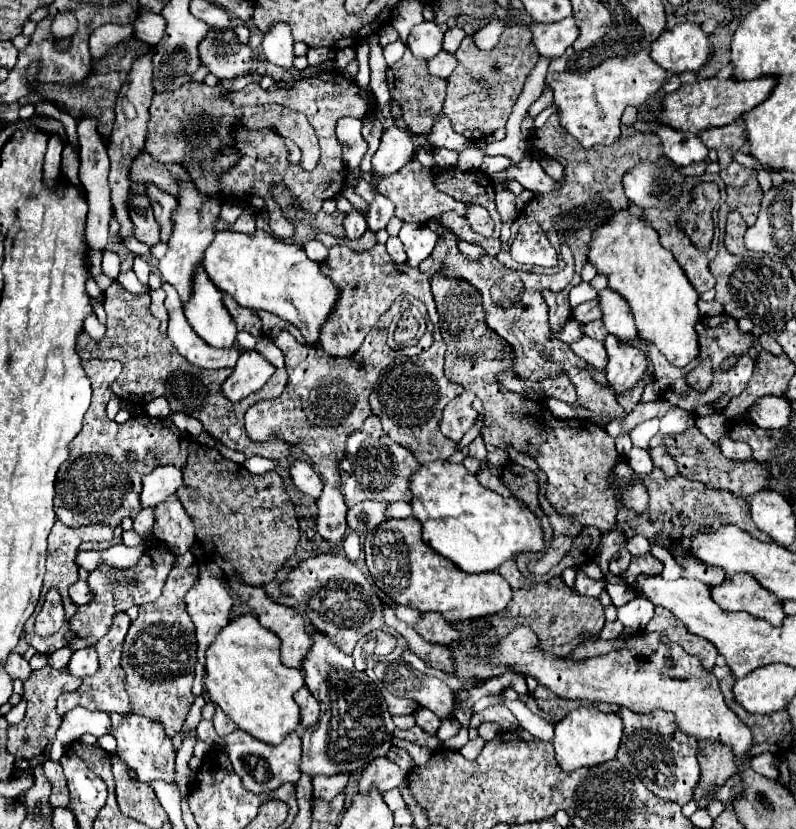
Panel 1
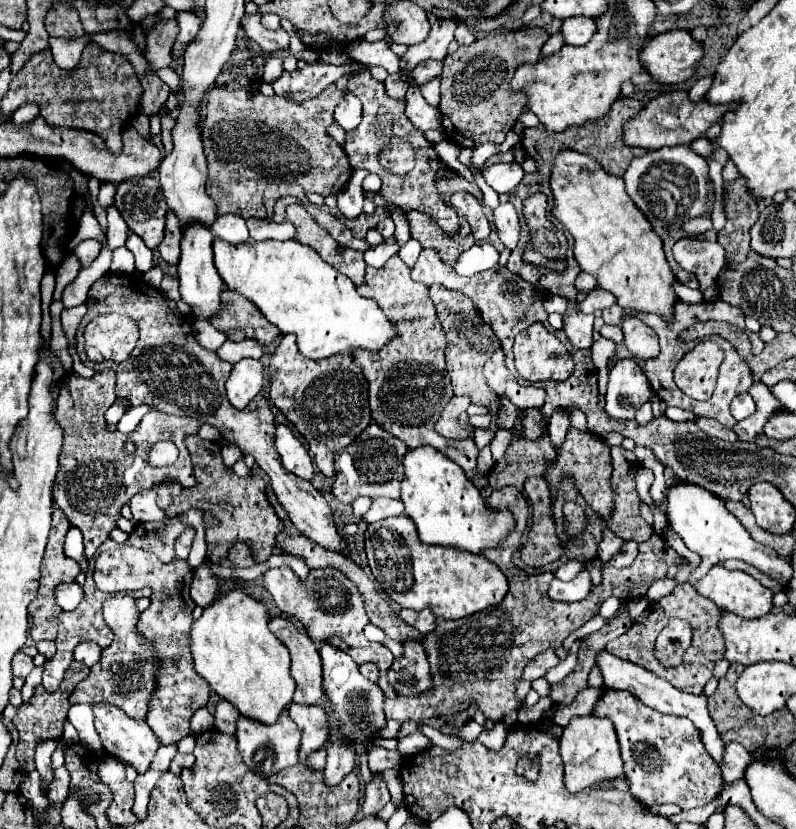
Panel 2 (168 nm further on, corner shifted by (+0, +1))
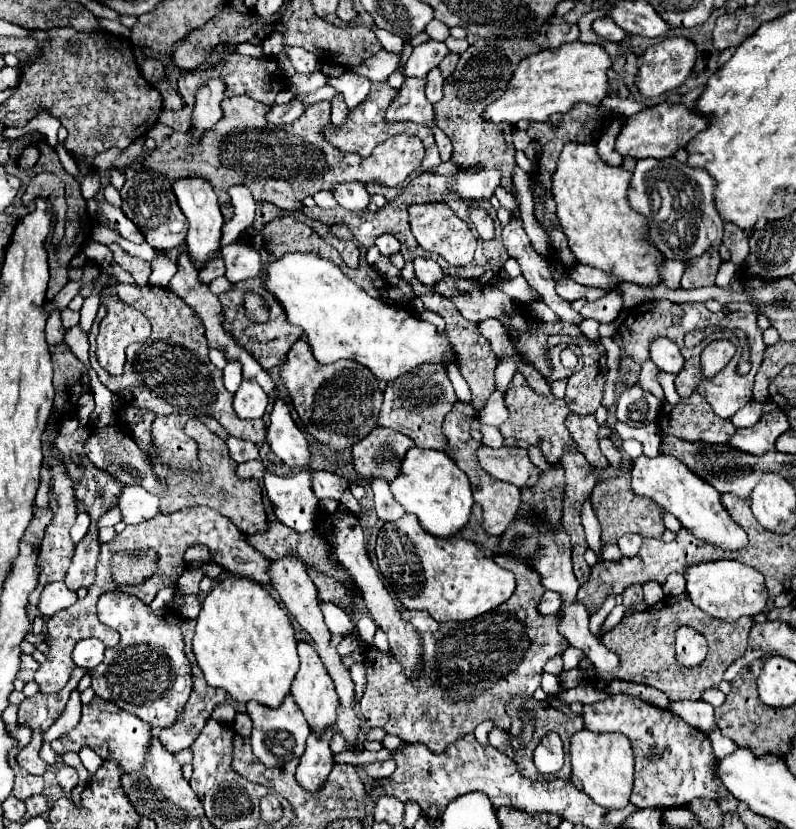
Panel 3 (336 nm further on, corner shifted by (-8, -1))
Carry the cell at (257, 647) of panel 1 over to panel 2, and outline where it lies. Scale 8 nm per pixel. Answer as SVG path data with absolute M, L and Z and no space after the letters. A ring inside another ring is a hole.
M229 591L225 597L219 597L215 603L203 609L203 615L191 625L191 653L195 671L211 685L211 689L231 705L239 709L241 715L257 719L261 723L275 723L283 709L293 699L295 681L289 673L289 651L287 647L269 631L269 611L263 603L245 595L243 591Z

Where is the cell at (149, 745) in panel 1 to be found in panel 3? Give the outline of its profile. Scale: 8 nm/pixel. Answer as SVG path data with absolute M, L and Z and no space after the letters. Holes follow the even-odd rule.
M95 697L89 705L83 705L81 721L75 725L75 729L67 733L67 737L53 741L53 749L55 753L63 755L67 751L79 751L83 745L89 745L101 759L117 759L125 767L125 771L139 771L145 765L151 739L153 733L145 721L135 715L123 713L121 709L115 709L115 705L103 701L101 697Z

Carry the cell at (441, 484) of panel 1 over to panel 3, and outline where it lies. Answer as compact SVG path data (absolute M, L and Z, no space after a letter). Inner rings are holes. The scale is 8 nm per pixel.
M413 447L407 451L399 477L391 483L391 493L405 507L407 513L417 515L421 527L435 537L455 537L469 523L471 507L475 503L467 475L443 451Z

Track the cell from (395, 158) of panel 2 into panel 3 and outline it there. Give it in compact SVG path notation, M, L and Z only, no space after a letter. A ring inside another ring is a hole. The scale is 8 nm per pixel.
M225 97L221 103L223 109L223 117L217 121L217 125L213 125L211 131L205 133L205 137L201 141L191 139L187 133L177 133L173 129L163 127L161 123L157 123L147 137L153 137L157 141L157 149L147 155L147 169L159 171L169 179L185 179L185 177L201 177L205 181L209 181L213 185L215 195L219 197L219 207L221 213L225 217L225 221L229 221L233 217L233 207L231 207L231 199L227 195L227 189L235 183L245 185L255 201L269 201L275 203L277 207L283 209L297 209L301 199L305 195L315 195L323 189L333 191L339 183L347 183L347 181L379 181L385 183L389 187L399 187L407 181L407 177L413 175L413 171L417 171L421 167L421 161L425 157L425 147L421 143L421 139L413 137L413 135L395 135L389 137L387 141L383 141L371 157L363 159L361 155L355 153L341 153L335 145L327 143L321 135L323 131L329 127L329 115L331 115L331 101L319 101L311 107L305 109L305 113L289 123L289 125L271 125L271 123L263 123L263 115L267 115L271 111L271 105L263 105L259 101L253 101L249 97Z

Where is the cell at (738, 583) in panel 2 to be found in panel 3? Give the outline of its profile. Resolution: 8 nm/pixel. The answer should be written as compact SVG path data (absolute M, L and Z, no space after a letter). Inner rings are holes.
M721 559L721 561L709 561L701 565L691 565L687 573L683 575L687 579L685 593L691 597L691 601L709 613L711 617L723 619L723 621L737 621L739 617L755 617L757 613L763 613L769 601L769 593L763 583L763 575L759 571L733 561L733 559Z

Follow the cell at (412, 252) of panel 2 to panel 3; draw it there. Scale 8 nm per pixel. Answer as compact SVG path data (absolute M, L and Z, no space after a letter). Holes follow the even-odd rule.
M417 257L413 261L415 265L415 277L423 283L423 285L429 285L433 287L433 281L439 281L443 279L443 271L439 267L439 263L435 259L429 259L429 257Z

